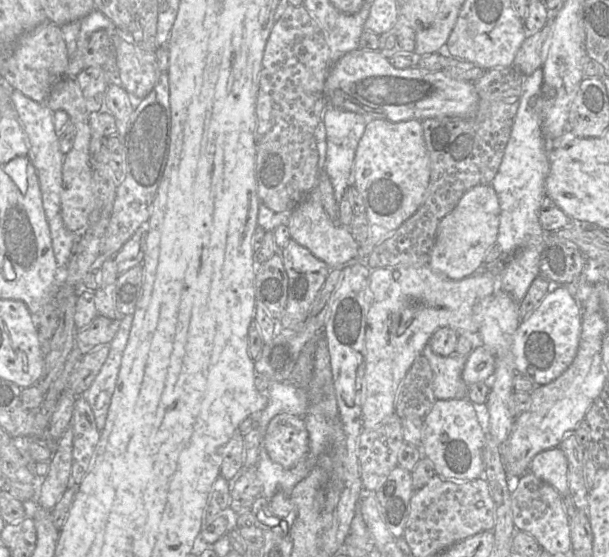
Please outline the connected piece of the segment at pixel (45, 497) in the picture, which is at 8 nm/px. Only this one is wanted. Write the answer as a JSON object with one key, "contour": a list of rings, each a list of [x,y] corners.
{"contour":[[[70,425],[56,444],[47,475],[42,479],[36,478],[36,502],[46,510],[52,511],[66,489],[71,485],[72,451],[73,430]]]}

